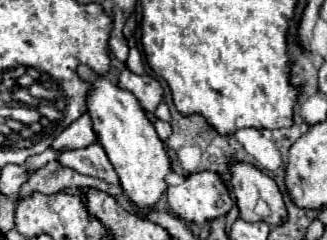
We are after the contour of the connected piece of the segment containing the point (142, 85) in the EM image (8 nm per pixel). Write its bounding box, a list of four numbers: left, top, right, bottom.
[118,68,162,112]

